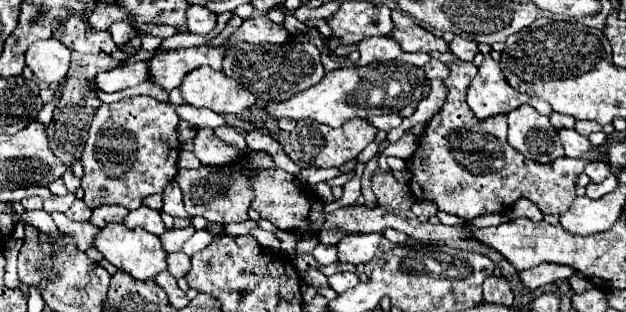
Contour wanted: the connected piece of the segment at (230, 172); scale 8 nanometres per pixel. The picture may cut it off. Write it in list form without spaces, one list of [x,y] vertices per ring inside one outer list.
[[[248,152],[244,162],[234,166],[200,166],[198,170],[180,170],[176,182],[184,194],[184,206],[190,216],[202,216],[208,222],[230,224],[230,222],[244,222],[248,220],[248,208],[252,202],[252,188],[248,180],[254,178],[256,170],[274,166],[272,158],[264,152]]]

